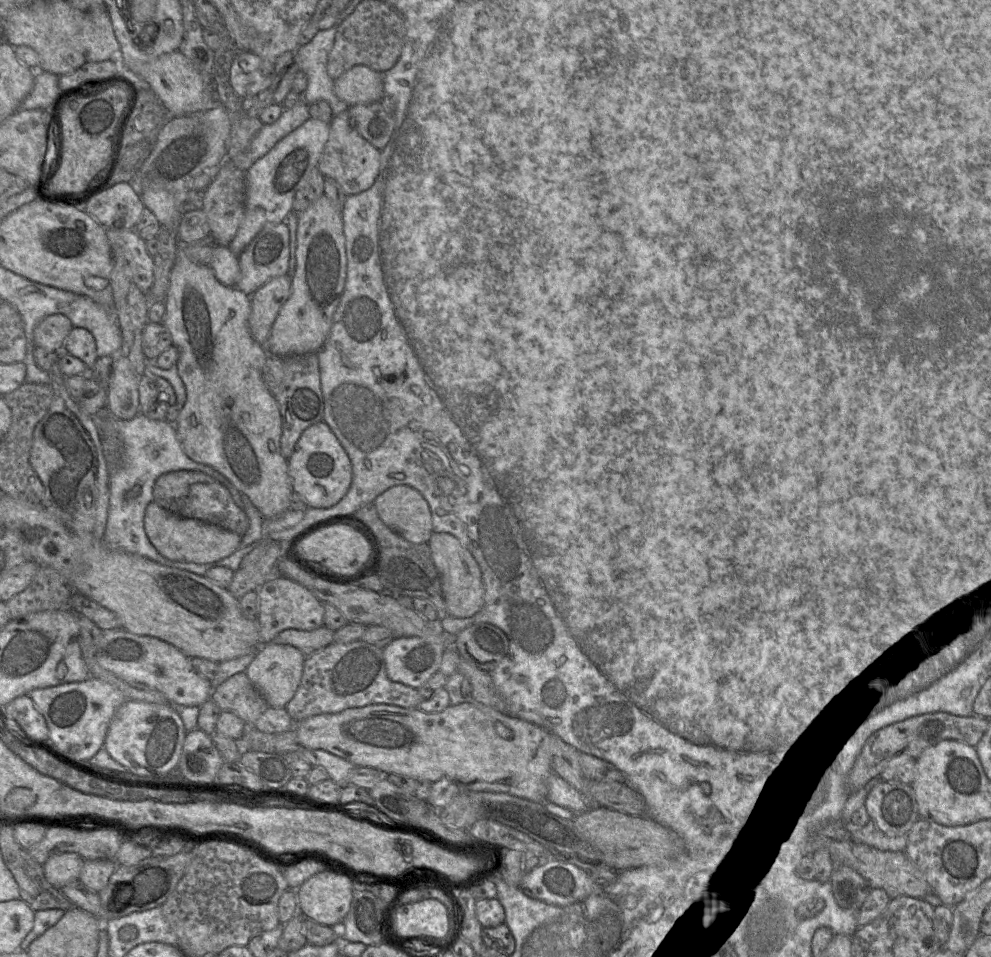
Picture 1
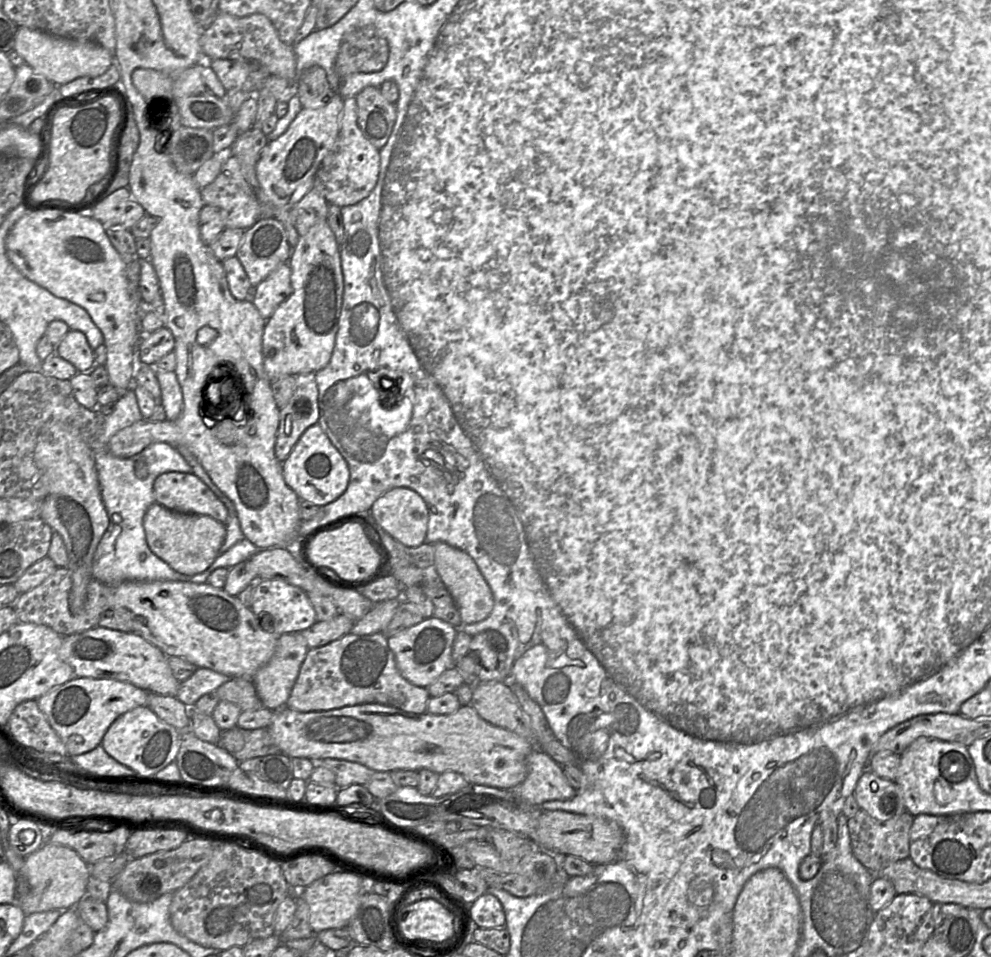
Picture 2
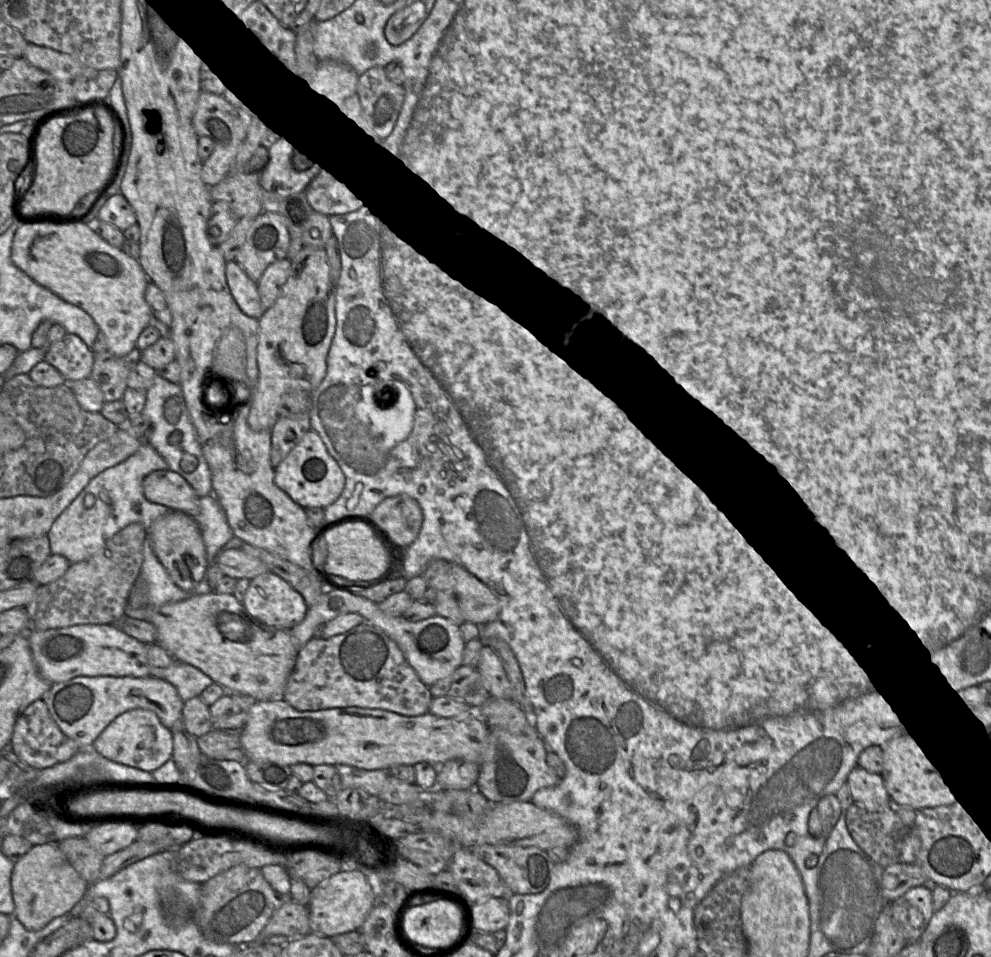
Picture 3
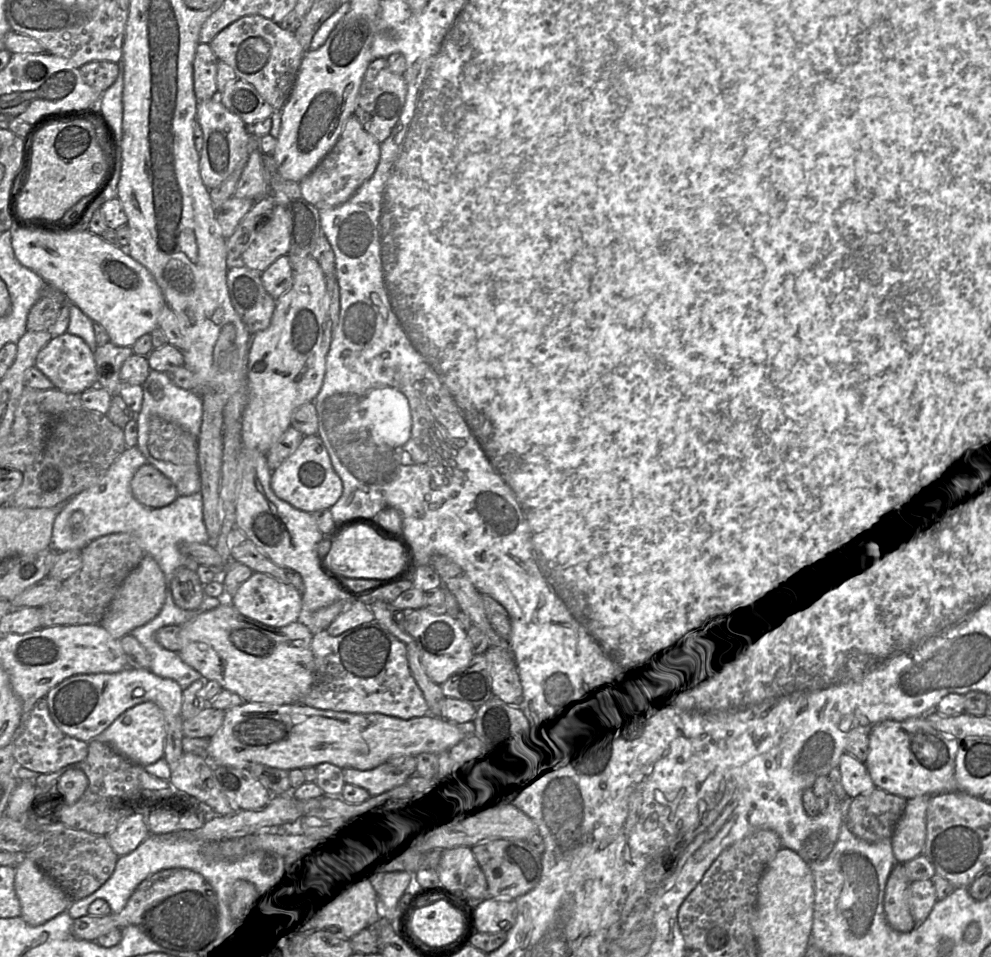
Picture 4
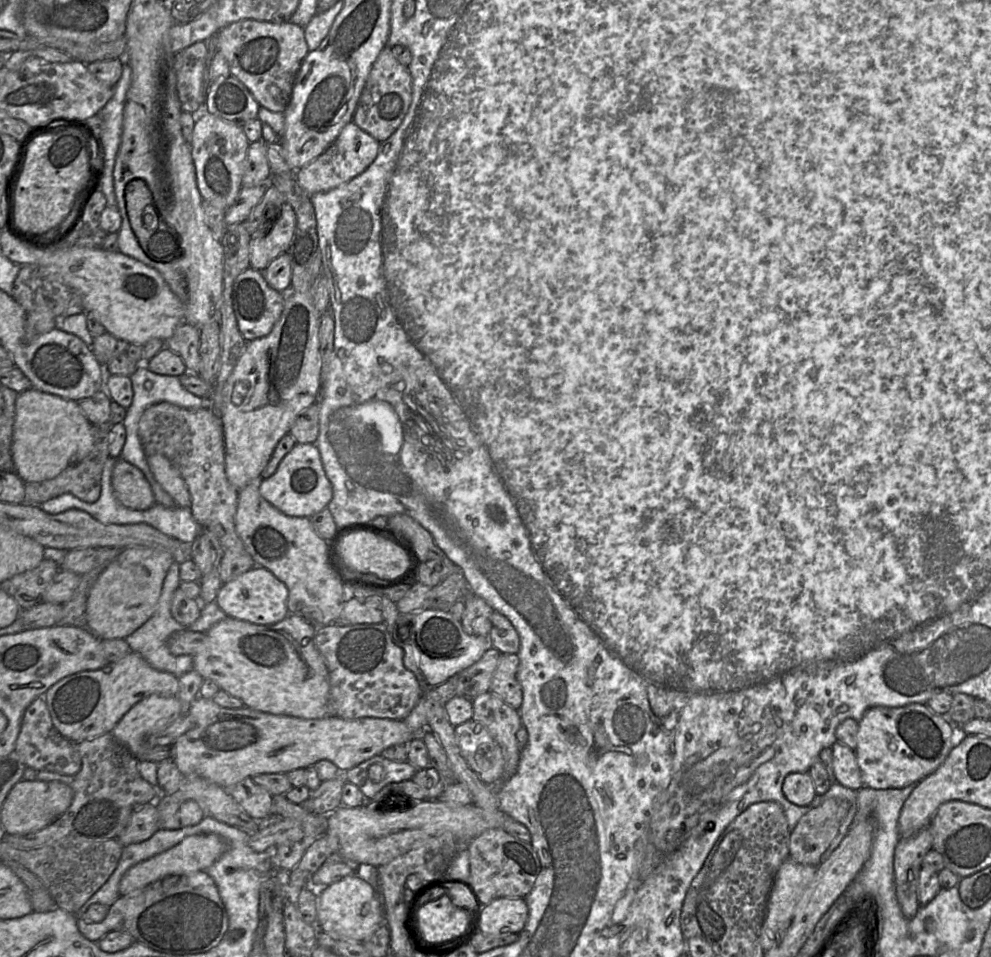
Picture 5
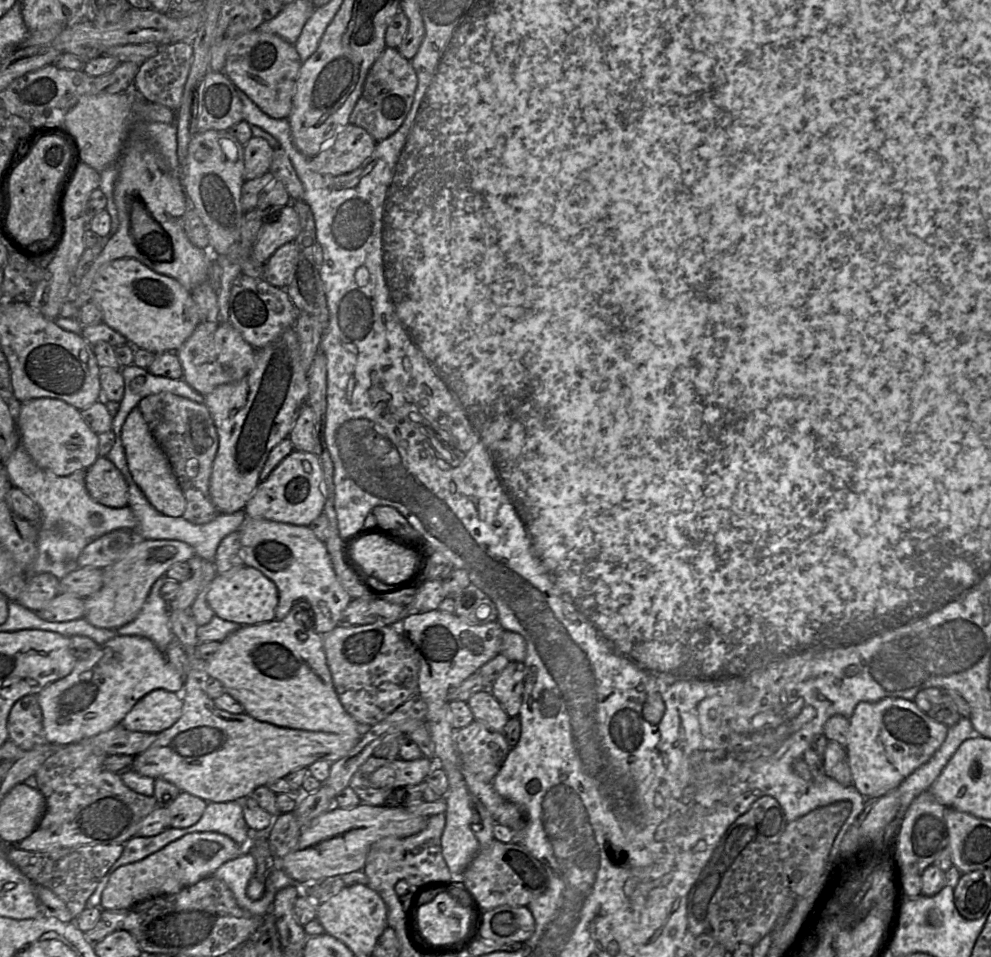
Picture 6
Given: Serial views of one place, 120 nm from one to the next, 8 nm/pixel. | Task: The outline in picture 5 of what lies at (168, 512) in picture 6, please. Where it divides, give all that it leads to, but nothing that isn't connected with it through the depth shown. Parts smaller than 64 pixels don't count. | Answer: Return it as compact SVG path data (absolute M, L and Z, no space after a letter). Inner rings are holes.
M156 454L148 455L147 463L154 479L169 494L174 505L191 509L191 497L187 486L171 462L163 455Z

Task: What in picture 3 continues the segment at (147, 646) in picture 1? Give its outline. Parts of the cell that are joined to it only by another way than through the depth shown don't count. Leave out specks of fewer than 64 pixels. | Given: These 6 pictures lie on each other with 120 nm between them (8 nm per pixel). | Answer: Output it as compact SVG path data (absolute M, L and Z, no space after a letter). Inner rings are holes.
M86 624L28 632L28 641L40 675L51 684L79 676L150 676L146 645L113 625Z

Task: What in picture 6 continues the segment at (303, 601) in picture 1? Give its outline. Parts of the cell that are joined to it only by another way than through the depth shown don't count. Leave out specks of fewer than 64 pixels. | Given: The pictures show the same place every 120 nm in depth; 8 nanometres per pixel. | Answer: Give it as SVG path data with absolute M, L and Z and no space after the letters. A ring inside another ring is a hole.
M242 565L228 573L217 574L208 585L206 600L215 616L247 626L274 620L279 595L272 580L259 570Z

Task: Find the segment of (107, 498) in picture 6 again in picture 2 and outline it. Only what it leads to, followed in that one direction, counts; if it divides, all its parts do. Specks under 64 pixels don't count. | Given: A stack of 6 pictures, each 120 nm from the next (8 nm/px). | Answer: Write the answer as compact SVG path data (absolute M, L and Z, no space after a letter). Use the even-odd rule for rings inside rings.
M166 472L153 484L155 502L183 514L210 516L225 524L228 509L213 491L193 473Z

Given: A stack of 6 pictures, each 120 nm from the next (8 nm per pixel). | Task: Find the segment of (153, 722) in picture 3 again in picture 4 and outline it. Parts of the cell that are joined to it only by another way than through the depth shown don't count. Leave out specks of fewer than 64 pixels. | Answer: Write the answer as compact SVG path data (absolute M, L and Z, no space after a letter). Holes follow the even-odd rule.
M142 702L122 713L96 739L112 746L134 764L142 767L153 764L164 756L166 740L164 715L155 703Z

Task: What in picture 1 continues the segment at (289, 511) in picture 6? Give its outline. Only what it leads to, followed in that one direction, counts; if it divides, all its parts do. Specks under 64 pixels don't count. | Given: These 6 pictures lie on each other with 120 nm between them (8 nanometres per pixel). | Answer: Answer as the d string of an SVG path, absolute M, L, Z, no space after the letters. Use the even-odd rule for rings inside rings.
M323 421L311 425L302 433L288 459L288 471L293 493L297 493L310 508L331 508L339 503L347 494L353 475L348 454Z

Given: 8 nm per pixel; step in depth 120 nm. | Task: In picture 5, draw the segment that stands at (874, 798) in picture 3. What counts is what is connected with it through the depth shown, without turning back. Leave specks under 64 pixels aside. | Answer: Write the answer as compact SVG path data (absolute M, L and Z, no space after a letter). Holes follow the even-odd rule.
M838 741L833 744L831 749L836 781L842 786L858 791L864 786L864 783L855 752Z

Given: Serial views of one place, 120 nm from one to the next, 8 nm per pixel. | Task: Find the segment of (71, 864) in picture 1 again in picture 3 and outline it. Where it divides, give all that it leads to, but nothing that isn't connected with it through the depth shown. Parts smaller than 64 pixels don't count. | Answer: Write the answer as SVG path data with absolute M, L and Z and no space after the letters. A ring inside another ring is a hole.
M56 843L32 846L13 866L11 891L15 905L14 917L27 930L40 930L54 918L68 915L87 888L88 883L70 865Z

